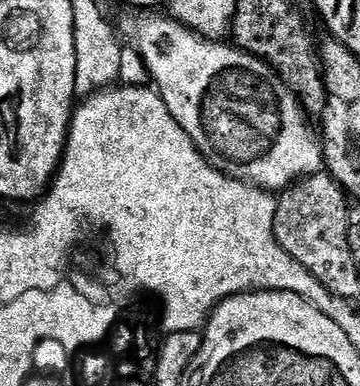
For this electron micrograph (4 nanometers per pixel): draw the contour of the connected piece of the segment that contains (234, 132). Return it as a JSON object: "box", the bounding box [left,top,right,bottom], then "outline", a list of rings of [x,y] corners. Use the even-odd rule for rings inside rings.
{"box":[134,16,323,192],"outline":[[[146,16],[134,30],[134,42],[142,63],[146,66],[149,81],[164,100],[168,112],[188,132],[203,156],[222,168],[229,168],[231,178],[259,186],[261,190],[281,192],[295,180],[317,174],[323,169],[322,138],[319,131],[310,127],[307,111],[266,59],[258,58],[247,50],[239,50],[222,40],[201,38],[173,17]]]}

